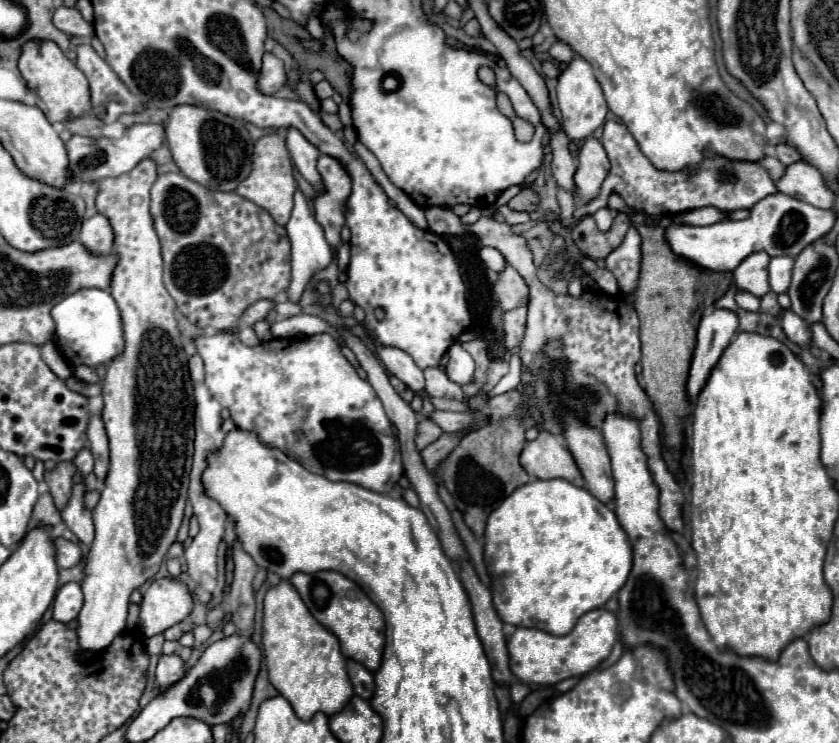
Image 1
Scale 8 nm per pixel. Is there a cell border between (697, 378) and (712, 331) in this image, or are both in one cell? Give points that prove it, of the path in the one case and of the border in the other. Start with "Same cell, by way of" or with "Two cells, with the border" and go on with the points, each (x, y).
Same cell, by way of (698, 373)

